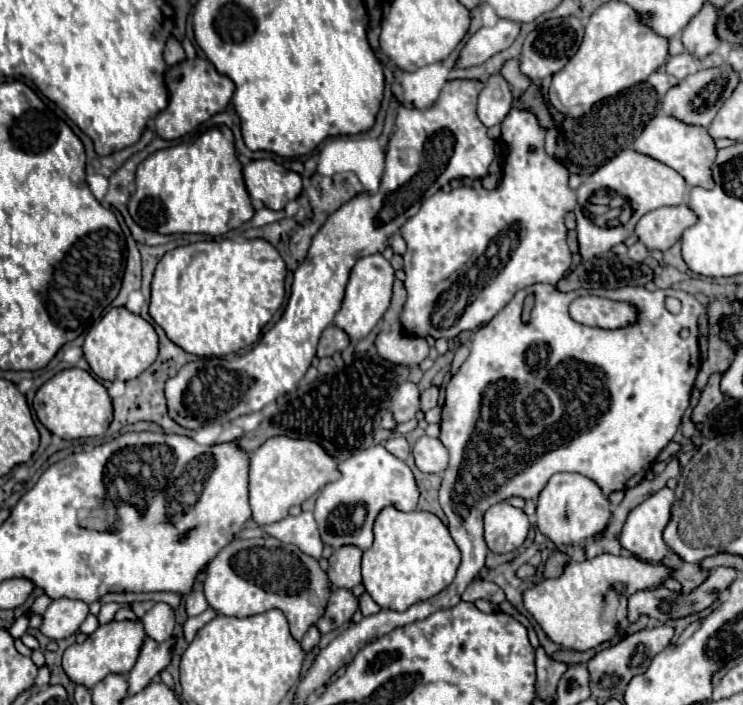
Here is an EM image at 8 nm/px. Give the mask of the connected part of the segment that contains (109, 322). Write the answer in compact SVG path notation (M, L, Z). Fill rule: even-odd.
M111 308L85 336L85 358L101 380L131 380L145 372L157 358L159 338L155 328L127 308Z

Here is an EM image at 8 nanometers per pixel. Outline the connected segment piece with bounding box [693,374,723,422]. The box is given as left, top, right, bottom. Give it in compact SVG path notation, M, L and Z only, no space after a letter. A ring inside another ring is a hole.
M713 374L709 378L707 386L701 392L699 404L693 410L693 422L701 422L713 408L717 408L723 402L723 394L719 390L719 380L721 380L721 374Z

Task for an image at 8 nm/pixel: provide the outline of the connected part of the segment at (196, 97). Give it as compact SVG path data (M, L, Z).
M185 58L183 62L171 66L165 74L165 82L167 82L167 90L169 90L169 104L155 118L155 132L163 140L181 138L181 136L189 134L201 122L209 120L213 114L223 112L235 92L233 80L219 74L215 70L215 66L203 58L193 58L193 60Z

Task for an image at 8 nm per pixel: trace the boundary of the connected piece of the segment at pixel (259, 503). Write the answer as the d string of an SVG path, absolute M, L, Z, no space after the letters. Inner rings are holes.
M269 438L263 446L249 454L249 506L253 520L259 526L267 526L283 520L289 508L303 504L307 498L317 494L329 478L337 474L337 462L317 446L317 442L297 438Z

